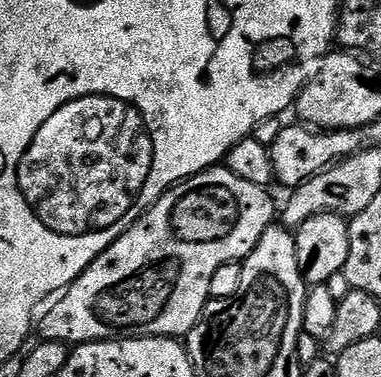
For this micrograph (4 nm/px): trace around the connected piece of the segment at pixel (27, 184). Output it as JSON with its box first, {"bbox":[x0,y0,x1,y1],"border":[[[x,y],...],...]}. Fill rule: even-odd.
{"bbox":[20,93,154,237],"border":[[[90,93],[72,99],[46,125],[46,129],[40,131],[40,135],[36,137],[36,141],[24,157],[20,181],[26,199],[44,219],[44,225],[70,237],[100,237],[112,231],[134,211],[146,187],[150,169],[154,169],[154,145],[150,147],[150,141],[146,141],[142,123],[142,115],[136,113],[136,109],[126,101],[110,95]],[[130,115],[136,117],[136,131],[128,121]]]}

